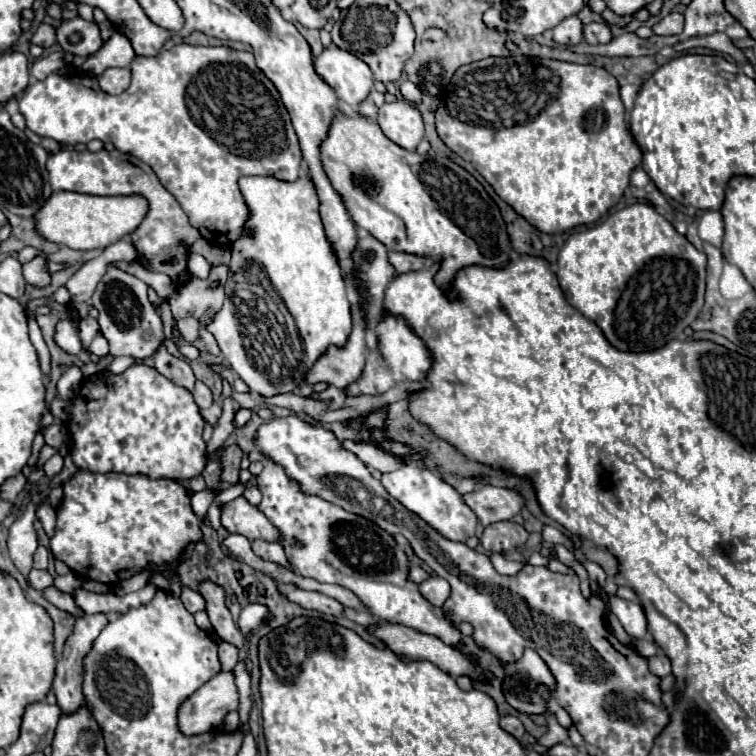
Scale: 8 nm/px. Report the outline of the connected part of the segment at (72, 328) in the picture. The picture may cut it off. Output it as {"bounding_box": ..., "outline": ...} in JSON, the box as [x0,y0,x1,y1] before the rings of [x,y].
{"bounding_box":[55,320,89,360],"outline":[[[63,320],[57,324],[57,334],[55,334],[55,342],[71,352],[71,354],[77,354],[81,360],[87,360],[89,354],[81,348],[81,342],[79,342],[79,336],[77,336],[77,320]]]}

